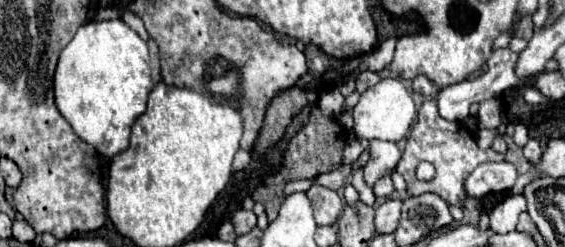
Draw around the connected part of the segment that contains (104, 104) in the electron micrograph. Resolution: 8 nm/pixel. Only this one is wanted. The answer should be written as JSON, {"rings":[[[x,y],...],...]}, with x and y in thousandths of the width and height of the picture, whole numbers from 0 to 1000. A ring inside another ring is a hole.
{"rings":[[[214,73],[182,81],[182,89],[154,89],[154,97],[140,105],[136,138],[112,194],[112,211],[104,227],[94,364],[97,364],[97,421],[108,453],[108,470],[126,502],[129,534],[143,567],[161,583],[179,632],[186,632],[193,648],[204,640],[207,623],[214,623],[228,599],[232,510],[257,453],[260,389],[271,364],[260,170],[239,121],[232,121]]]}

